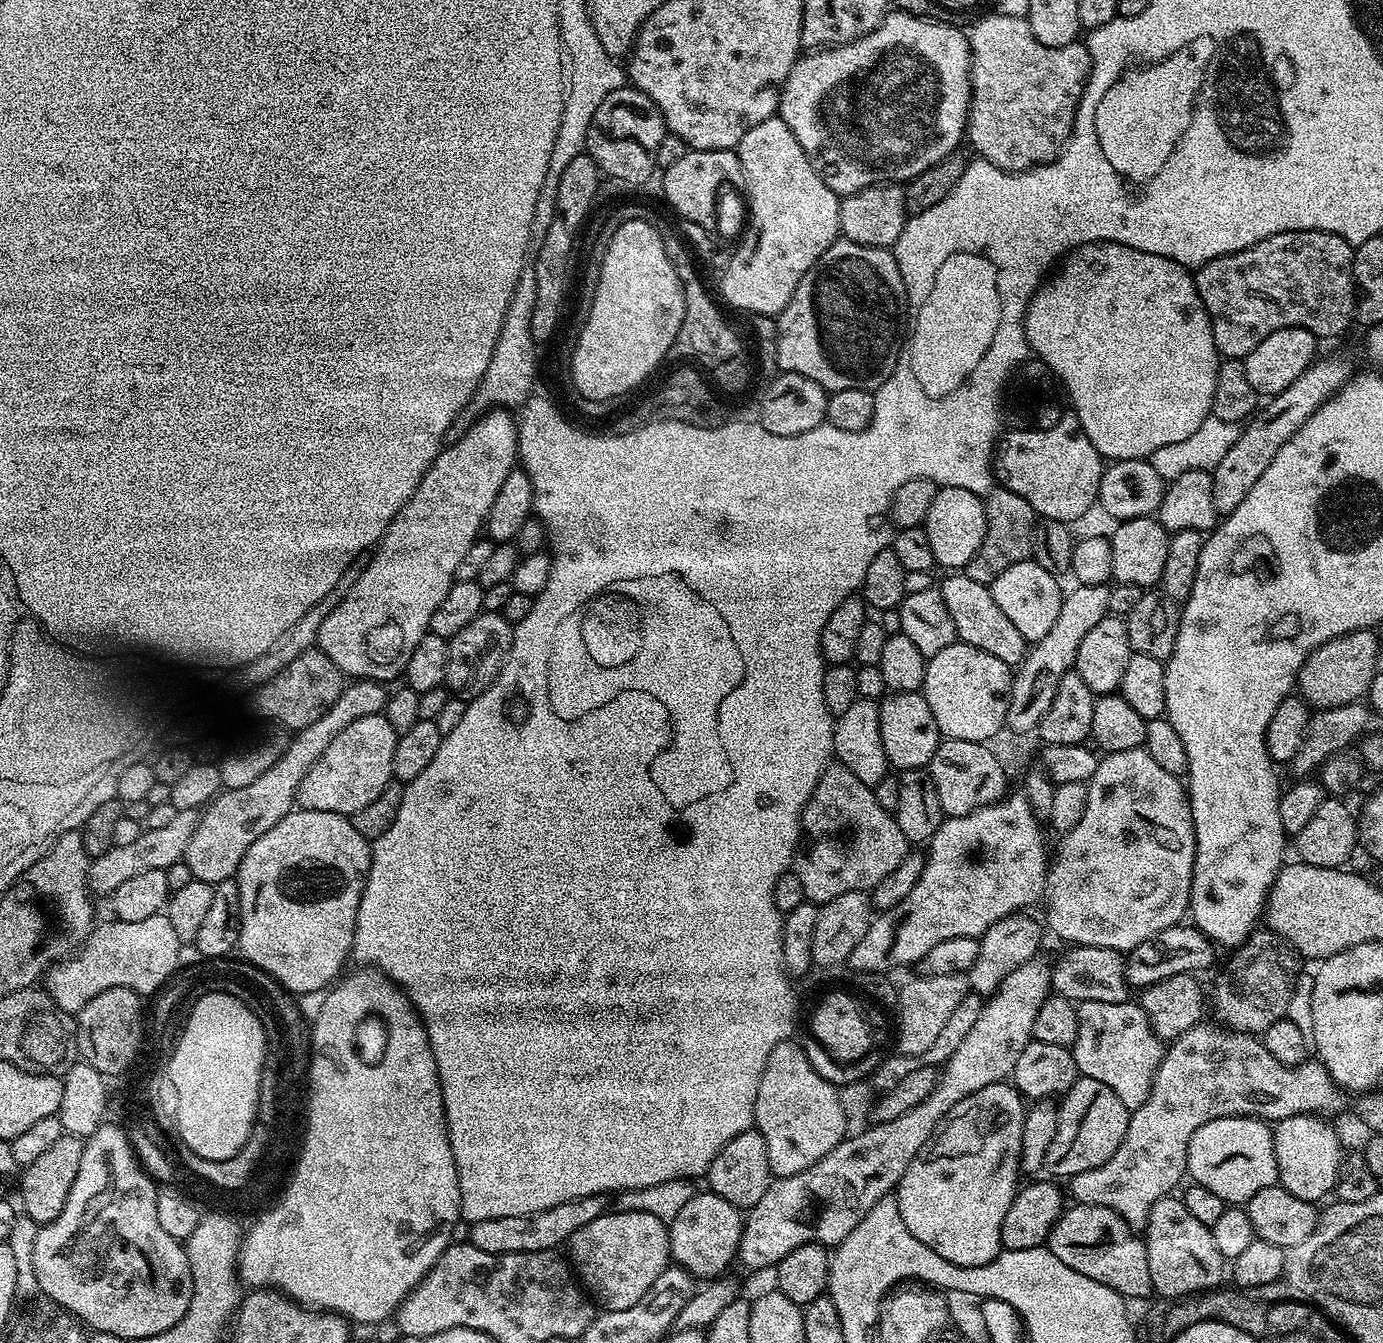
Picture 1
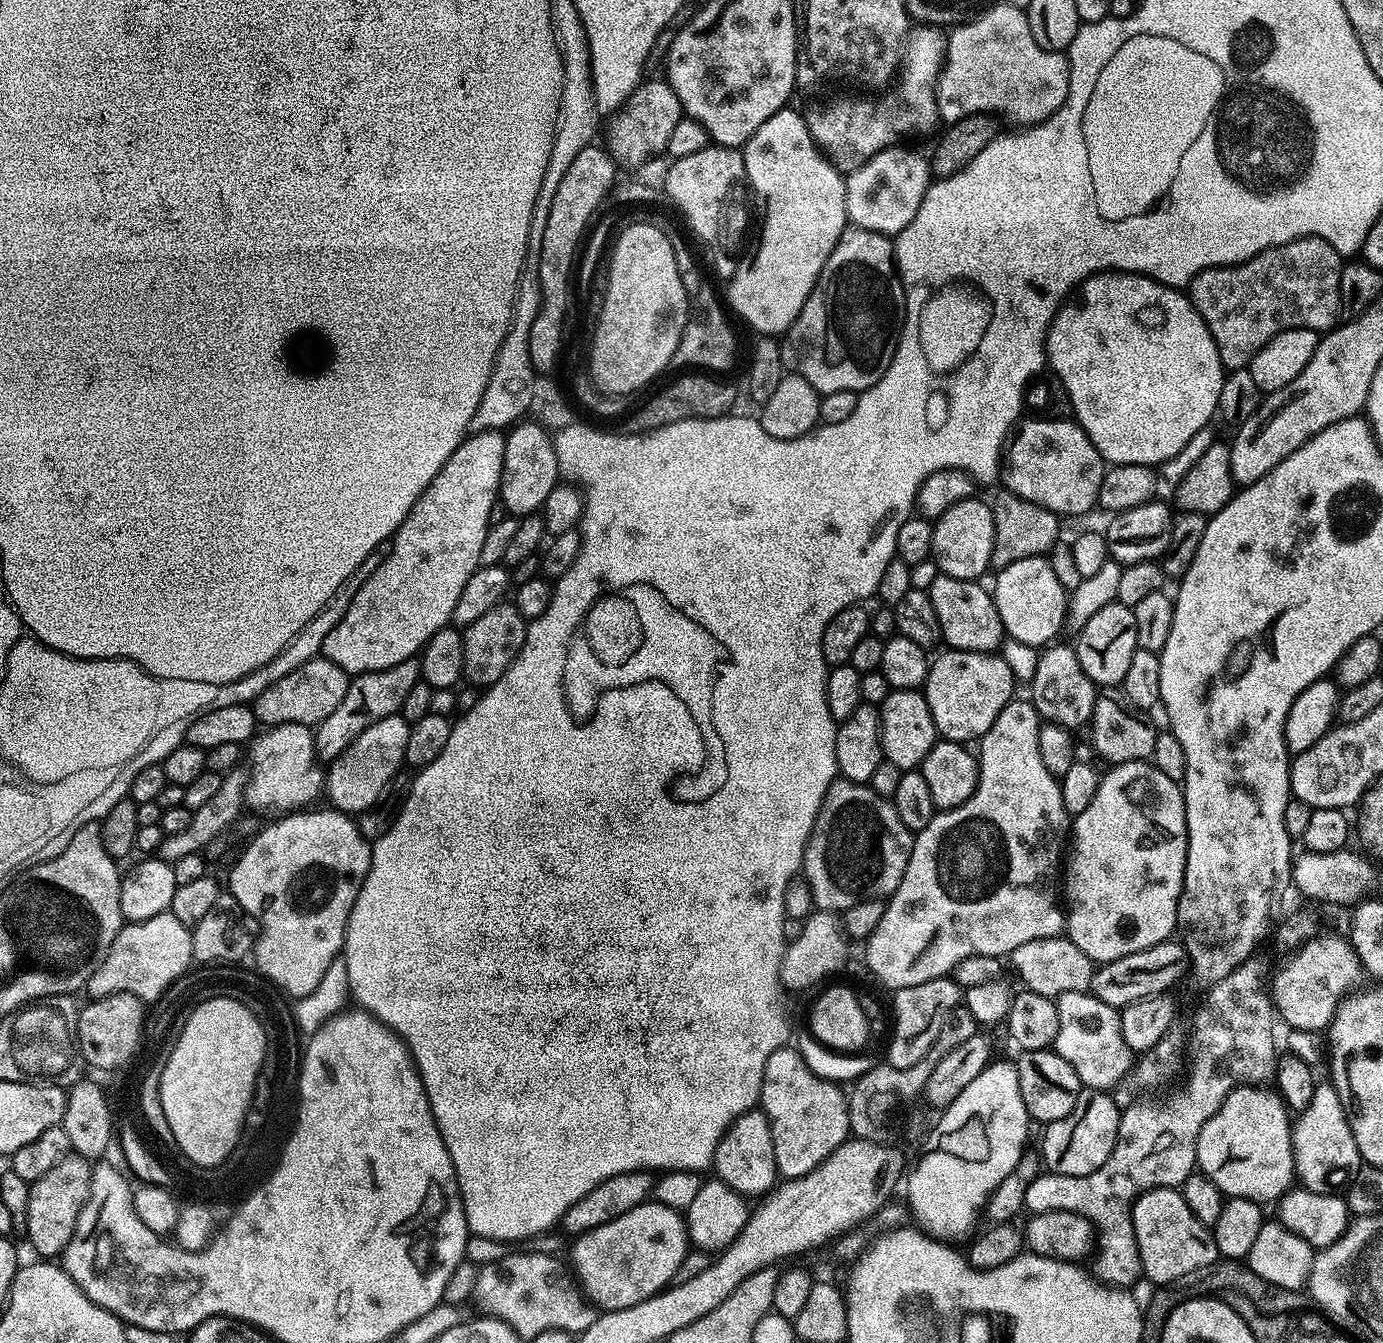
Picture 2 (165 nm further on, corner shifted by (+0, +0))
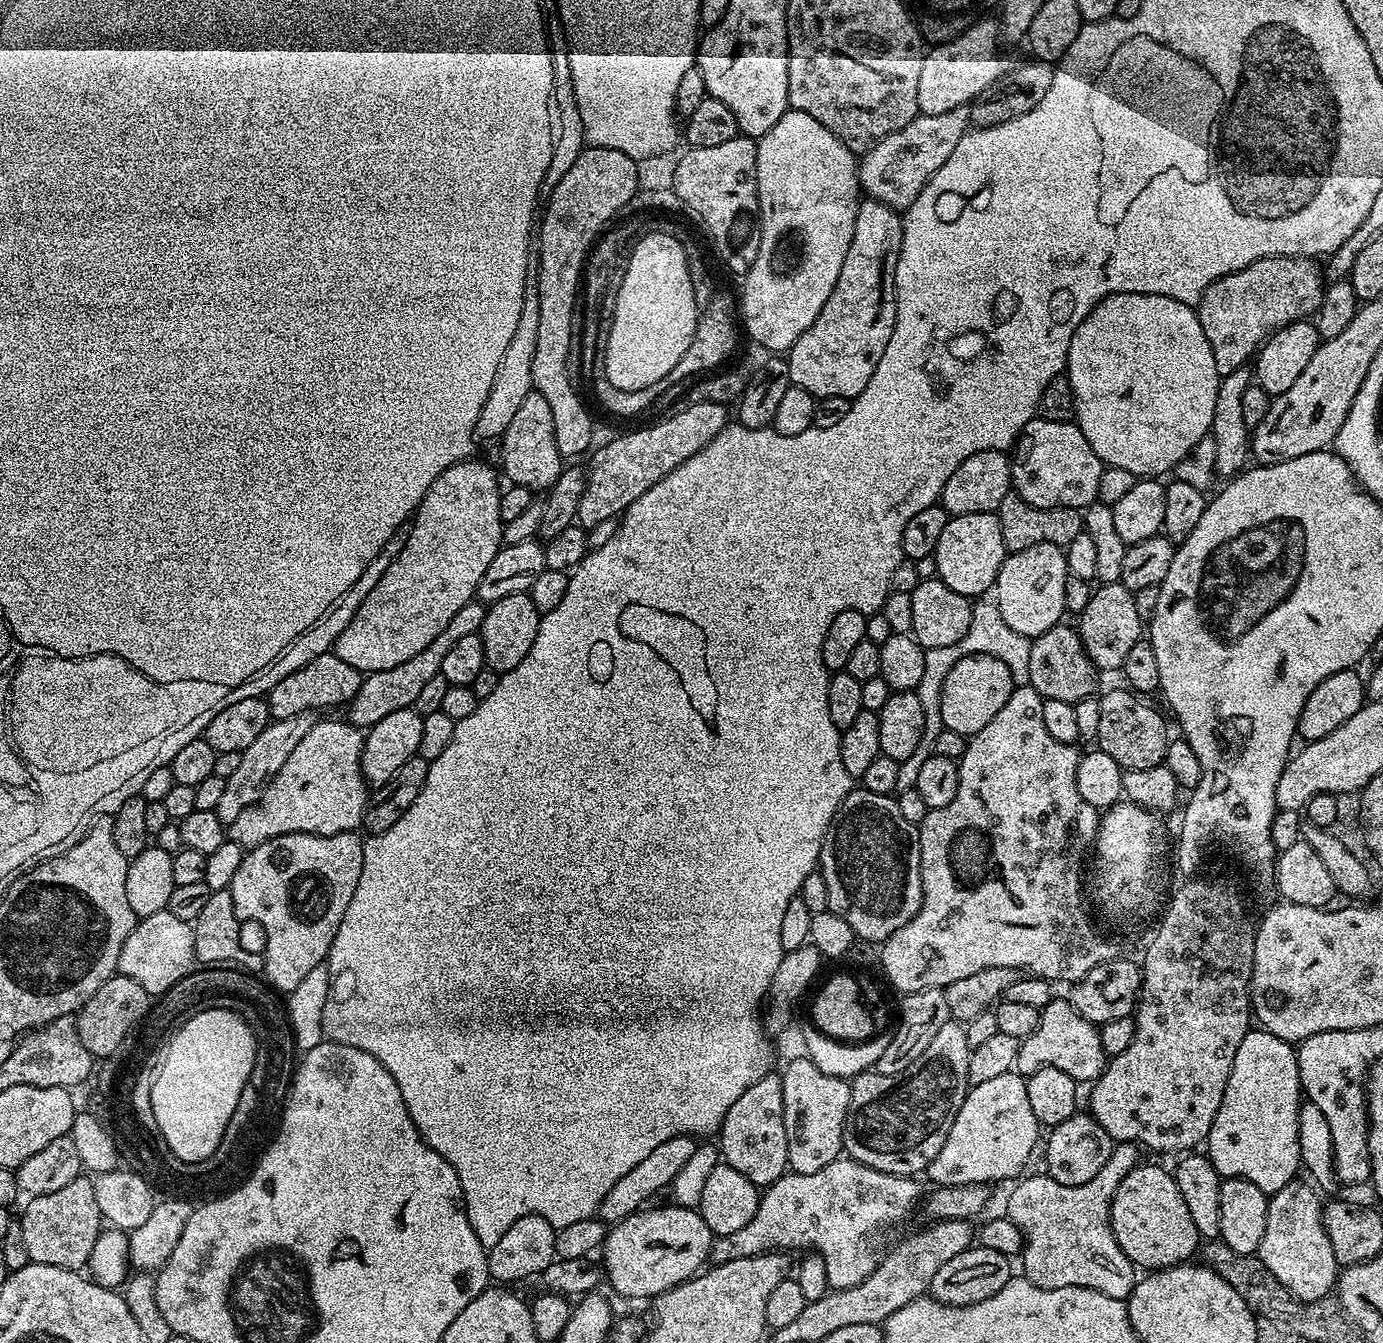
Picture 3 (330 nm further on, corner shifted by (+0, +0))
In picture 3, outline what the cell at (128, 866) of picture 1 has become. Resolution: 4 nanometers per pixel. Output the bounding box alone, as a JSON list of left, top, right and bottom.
[215,712,318,826]

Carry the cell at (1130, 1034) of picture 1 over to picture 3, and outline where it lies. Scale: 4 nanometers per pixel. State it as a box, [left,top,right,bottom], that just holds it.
[1015,998,1106,1082]

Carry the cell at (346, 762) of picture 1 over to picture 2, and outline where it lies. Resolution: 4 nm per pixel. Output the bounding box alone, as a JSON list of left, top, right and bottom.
[326,714,410,814]

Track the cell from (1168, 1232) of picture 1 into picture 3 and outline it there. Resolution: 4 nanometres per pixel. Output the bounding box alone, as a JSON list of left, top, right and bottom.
[1112,1163,1202,1270]

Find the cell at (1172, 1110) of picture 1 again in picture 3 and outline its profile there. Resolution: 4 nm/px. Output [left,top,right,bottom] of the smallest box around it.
[1006,1143,1138,1301]

